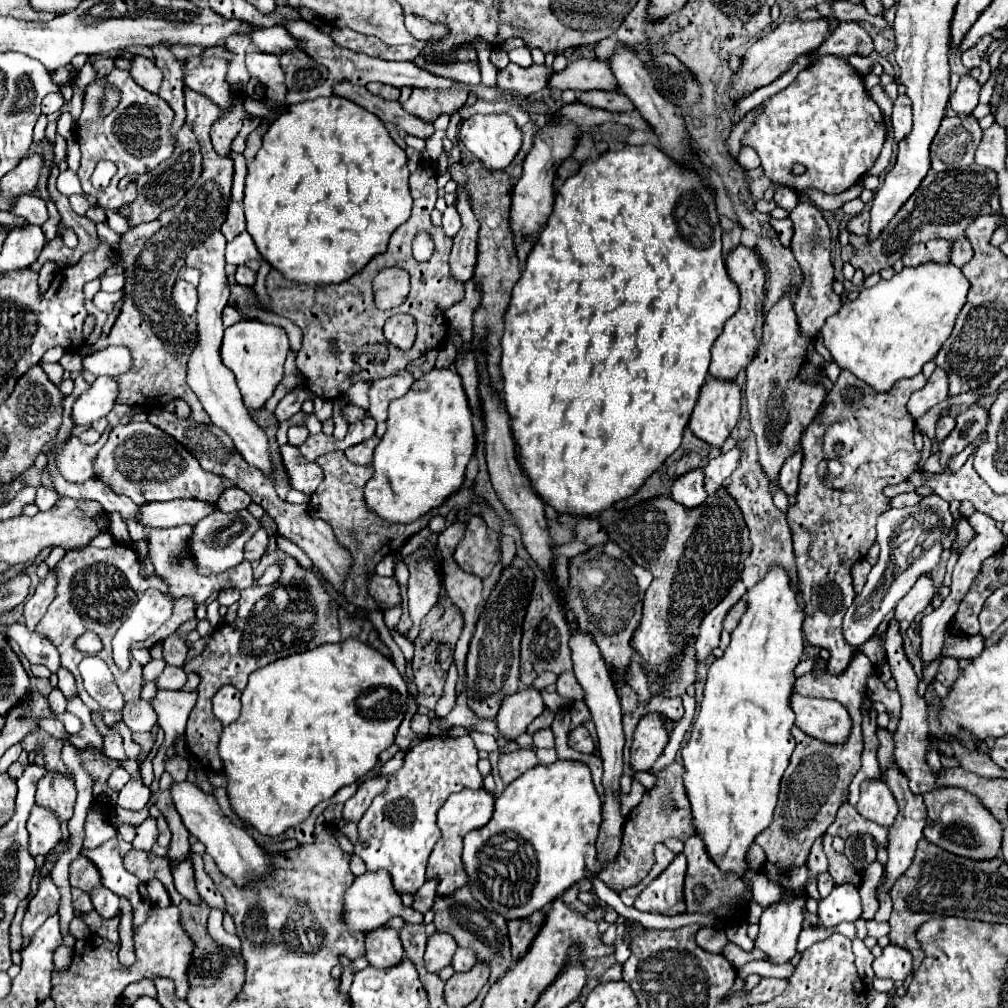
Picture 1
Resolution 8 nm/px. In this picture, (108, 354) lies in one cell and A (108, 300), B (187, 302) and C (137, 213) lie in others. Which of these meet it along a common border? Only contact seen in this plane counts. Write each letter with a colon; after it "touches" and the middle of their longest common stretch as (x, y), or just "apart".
A: apart
B: apart
C: apart

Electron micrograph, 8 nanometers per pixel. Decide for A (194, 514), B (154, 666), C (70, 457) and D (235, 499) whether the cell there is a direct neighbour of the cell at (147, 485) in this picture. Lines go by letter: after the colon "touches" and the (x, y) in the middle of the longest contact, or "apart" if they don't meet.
A: touches (179, 498)
B: apart
C: touches (93, 459)
D: touches (220, 494)

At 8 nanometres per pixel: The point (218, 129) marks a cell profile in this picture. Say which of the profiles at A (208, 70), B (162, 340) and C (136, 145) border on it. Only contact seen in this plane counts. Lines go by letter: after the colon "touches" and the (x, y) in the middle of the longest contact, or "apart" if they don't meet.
A: touches (229, 105)
B: touches (211, 141)
C: apart

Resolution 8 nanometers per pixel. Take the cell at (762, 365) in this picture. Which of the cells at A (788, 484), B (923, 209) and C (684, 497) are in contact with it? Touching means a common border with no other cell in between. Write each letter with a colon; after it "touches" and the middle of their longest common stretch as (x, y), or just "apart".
A: touches (785, 459)
B: apart
C: apart

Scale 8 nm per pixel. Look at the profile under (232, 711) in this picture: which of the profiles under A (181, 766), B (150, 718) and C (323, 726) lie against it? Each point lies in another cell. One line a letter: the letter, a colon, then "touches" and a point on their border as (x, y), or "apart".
A: apart
B: apart
C: touches (240, 711)

